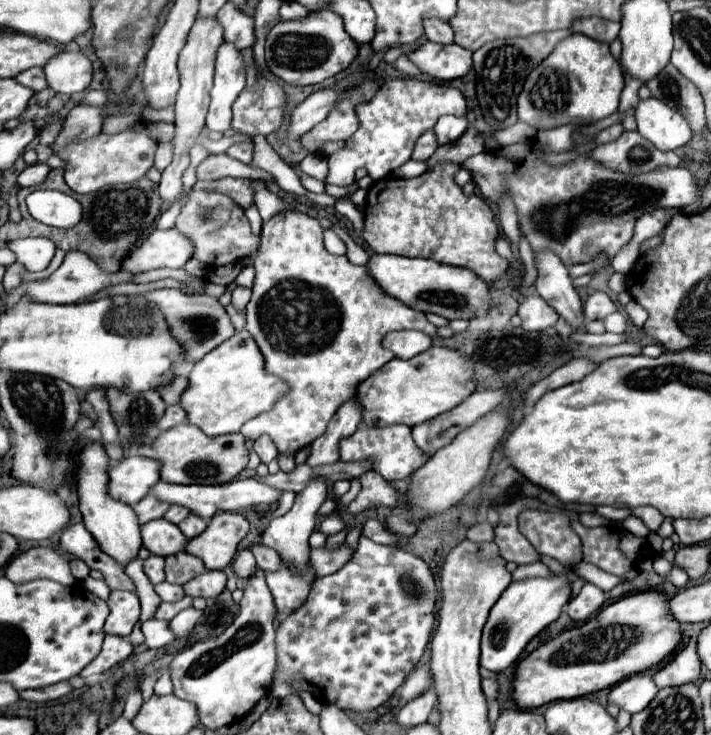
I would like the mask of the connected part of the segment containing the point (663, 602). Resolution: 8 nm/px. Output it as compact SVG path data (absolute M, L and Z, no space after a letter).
M661 592L623 596L601 608L583 626L557 634L521 660L509 696L523 710L533 710L555 700L587 696L659 664L675 650L679 640L679 622L667 614L667 598Z

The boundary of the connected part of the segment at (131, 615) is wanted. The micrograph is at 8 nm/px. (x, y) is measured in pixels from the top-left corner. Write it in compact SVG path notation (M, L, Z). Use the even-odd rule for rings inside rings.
M115 590L115 592L111 592L107 604L109 604L111 614L105 622L105 632L107 634L129 636L133 626L139 620L139 614L141 614L137 594L135 592L125 592L125 590Z

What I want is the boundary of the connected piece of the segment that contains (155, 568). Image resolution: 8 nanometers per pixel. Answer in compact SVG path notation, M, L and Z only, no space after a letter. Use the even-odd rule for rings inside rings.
M149 556L143 562L143 572L147 574L147 578L151 580L151 584L159 584L165 580L165 572L163 572L163 558L161 556Z

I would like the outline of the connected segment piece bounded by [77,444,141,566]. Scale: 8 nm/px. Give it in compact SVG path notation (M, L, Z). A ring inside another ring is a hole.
M101 444L85 446L79 460L81 460L81 468L79 468L77 492L79 492L79 510L83 514L83 524L87 530L91 530L91 536L97 540L103 552L107 552L119 564L127 566L131 560L137 558L139 548L141 548L139 522L135 518L135 512L131 510L131 506L117 502L107 494L109 456Z

